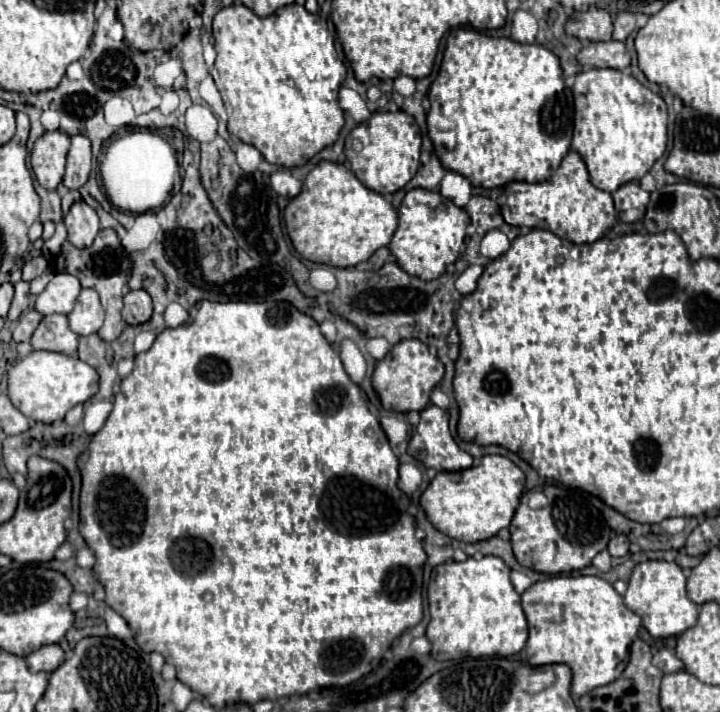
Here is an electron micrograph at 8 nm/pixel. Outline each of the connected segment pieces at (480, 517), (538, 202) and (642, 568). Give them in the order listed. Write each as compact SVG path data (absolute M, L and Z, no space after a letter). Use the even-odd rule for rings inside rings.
M483 456L479 466L459 472L439 472L421 494L421 506L439 532L461 542L481 542L511 524L523 492L525 474L519 466L505 456Z
M571 150L557 172L545 182L511 182L504 187L506 206L511 212L504 212L504 220L511 226L543 228L557 234L573 244L589 244L605 236L609 228L617 224L617 210L609 192L595 188L589 182L589 172L583 158Z
M665 560L641 562L635 566L631 574L629 590L625 594L625 606L641 616L643 626L649 630L651 636L655 638L677 636L687 628L691 628L699 616L699 606L689 600L685 582L687 578L683 576L681 568L675 562L665 562Z

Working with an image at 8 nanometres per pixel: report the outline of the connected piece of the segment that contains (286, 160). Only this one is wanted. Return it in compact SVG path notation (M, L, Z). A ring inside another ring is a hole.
M233 4L215 14L213 38L217 60L211 75L225 104L229 118L227 128L233 136L255 146L269 164L283 168L303 166L303 160L309 160L323 148L335 144L345 124L337 92L347 70L337 58L335 39L325 20L317 14L309 14L299 4L283 6L267 18L255 16L243 4Z

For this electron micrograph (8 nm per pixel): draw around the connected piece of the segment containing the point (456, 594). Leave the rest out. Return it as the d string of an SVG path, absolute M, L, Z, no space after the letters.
M473 556L465 562L445 562L433 568L427 598L431 622L427 626L427 638L431 640L431 656L435 660L457 660L467 657L508 657L525 648L529 636L529 624L521 608L521 596L515 592L509 566L499 556Z

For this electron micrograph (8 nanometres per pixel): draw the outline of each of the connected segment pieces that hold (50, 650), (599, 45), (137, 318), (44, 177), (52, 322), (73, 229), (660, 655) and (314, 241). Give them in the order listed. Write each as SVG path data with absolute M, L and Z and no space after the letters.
M49 644L49 646L41 646L39 650L31 652L25 658L27 666L31 672L47 672L51 674L55 668L59 668L65 662L65 652L59 644Z
M589 42L577 54L577 60L585 68L615 68L625 70L631 64L631 56L623 42Z
M135 290L129 292L123 298L125 306L123 306L123 320L131 326L139 326L143 322L147 322L153 314L153 302L151 296L145 290Z
M61 130L45 132L35 140L31 150L31 166L39 184L47 190L55 190L65 174L69 150L69 136Z
M53 314L45 316L37 330L31 336L33 350L53 350L61 354L75 354L77 352L79 336L71 332L67 324L67 316Z
M75 202L65 214L65 226L69 232L69 242L77 248L87 248L99 232L99 216L85 202Z
M669 648L659 650L659 652L653 656L653 664L655 664L657 668L661 668L665 674L667 674L667 672L681 672L681 670L685 670L685 664L683 664L683 662L675 656L675 652L669 650Z
M319 162L305 178L303 190L285 208L285 226L295 250L319 264L349 268L391 242L397 230L397 210L379 192L369 190L357 176L337 162Z

